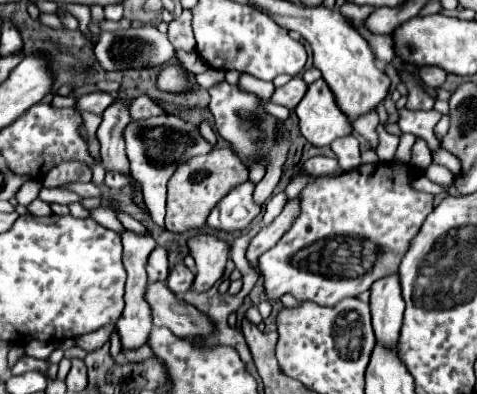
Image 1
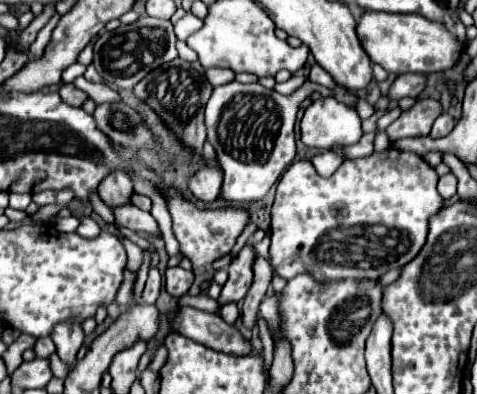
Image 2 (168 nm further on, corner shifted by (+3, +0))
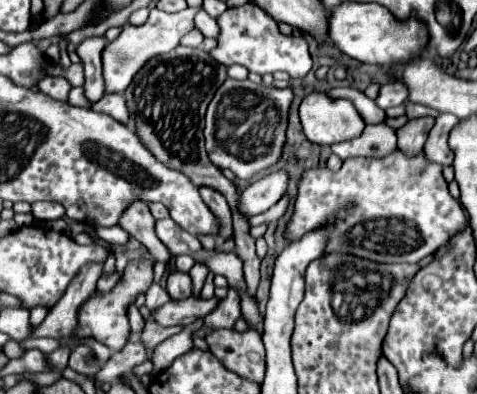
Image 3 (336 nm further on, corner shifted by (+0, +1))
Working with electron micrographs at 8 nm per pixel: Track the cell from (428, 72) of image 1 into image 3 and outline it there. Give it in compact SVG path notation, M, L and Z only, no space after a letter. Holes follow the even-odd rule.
M385 83L385 85L381 85L375 103L381 109L389 109L389 107L401 105L405 99L407 99L407 89L403 89L403 85L399 85L399 83Z

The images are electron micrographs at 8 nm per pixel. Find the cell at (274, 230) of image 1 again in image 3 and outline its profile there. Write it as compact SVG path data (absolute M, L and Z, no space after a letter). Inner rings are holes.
M229 289L229 295L219 303L215 313L209 313L203 319L205 329L233 329L235 321L241 317L239 313L239 297L235 297L235 291Z

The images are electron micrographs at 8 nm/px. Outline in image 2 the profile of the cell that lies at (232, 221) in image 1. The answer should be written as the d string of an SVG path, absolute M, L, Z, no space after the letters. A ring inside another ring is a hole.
M236 80L214 88L206 104L206 128L208 142L216 148L218 164L224 170L222 198L226 202L250 204L262 200L292 164L296 156L294 122L298 104L314 90L322 88L306 82L290 96L282 96L276 90L266 90L262 84L240 84Z

